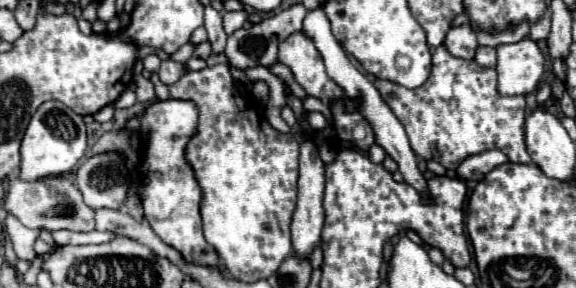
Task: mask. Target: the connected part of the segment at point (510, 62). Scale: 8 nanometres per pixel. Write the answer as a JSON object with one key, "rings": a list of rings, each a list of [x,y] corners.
{"rings":[[[523,39],[513,45],[497,47],[497,73],[501,95],[527,95],[543,79],[543,55],[535,41]]]}

